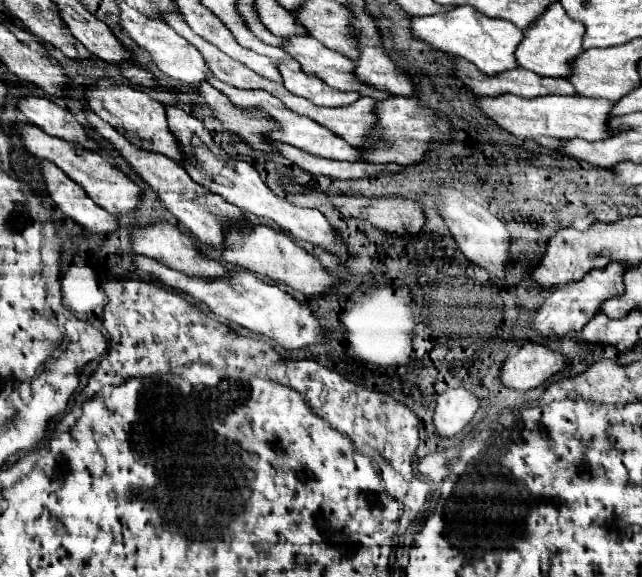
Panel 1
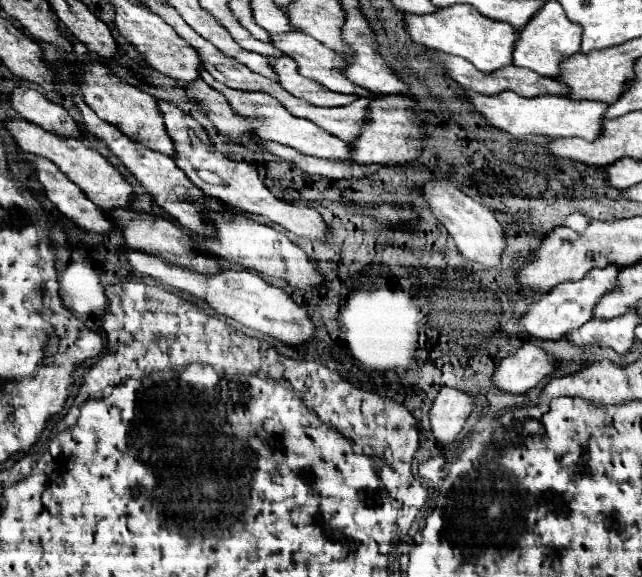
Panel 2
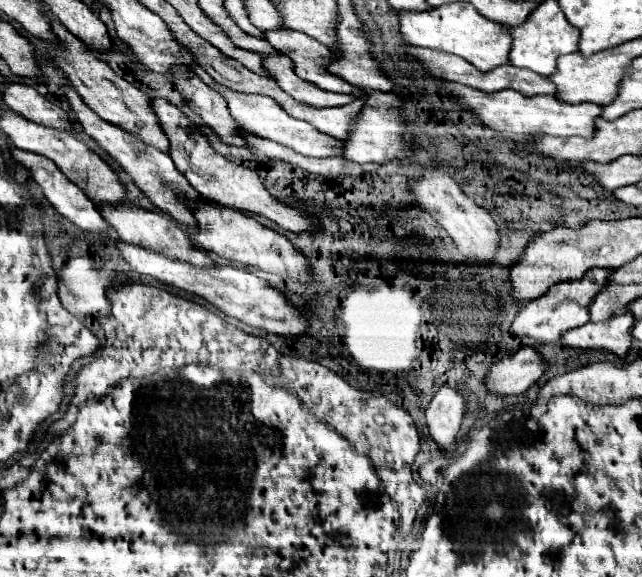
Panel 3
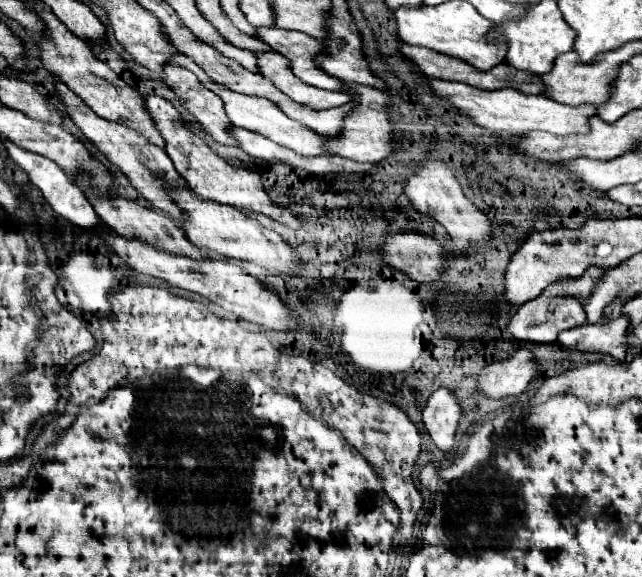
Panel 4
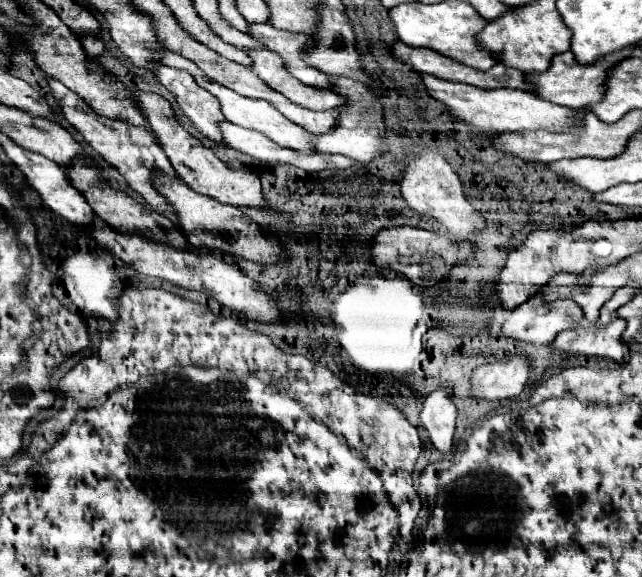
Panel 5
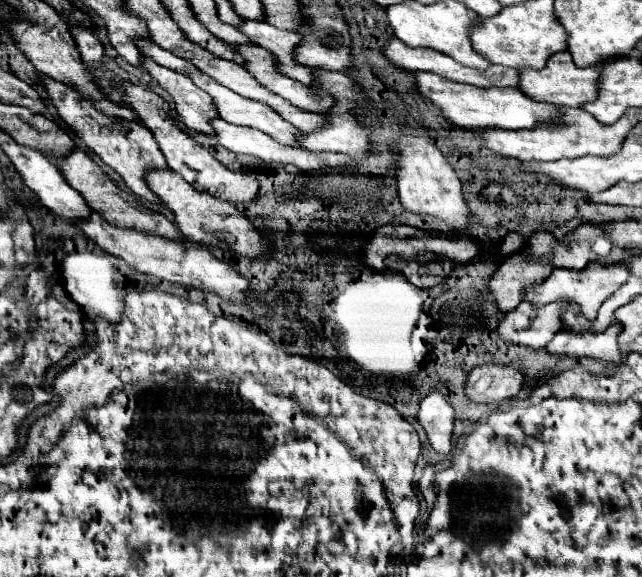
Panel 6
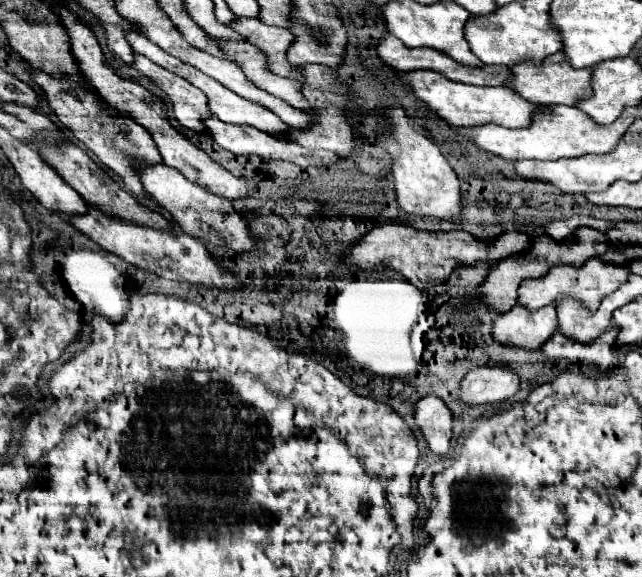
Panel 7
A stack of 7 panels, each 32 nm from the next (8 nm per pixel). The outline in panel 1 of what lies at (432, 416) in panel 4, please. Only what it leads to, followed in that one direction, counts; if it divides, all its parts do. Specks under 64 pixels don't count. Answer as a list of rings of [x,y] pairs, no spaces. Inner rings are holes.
[[[466,388],[446,390],[442,396],[438,396],[438,406],[434,412],[436,434],[454,438],[466,424],[470,424],[478,408],[480,400],[474,392]]]

